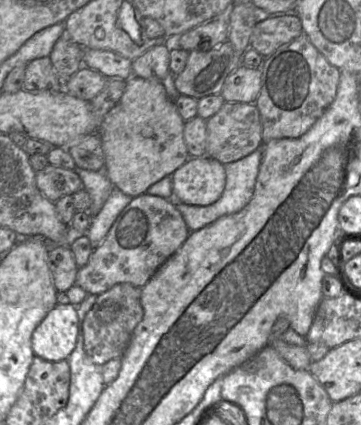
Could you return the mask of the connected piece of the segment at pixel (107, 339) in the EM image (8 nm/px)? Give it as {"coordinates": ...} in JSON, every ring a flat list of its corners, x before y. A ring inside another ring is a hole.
{"coordinates":[[119,283,97,295,96,301,83,321,84,350,98,365,121,358,126,351,135,327,143,318,141,288]]}

